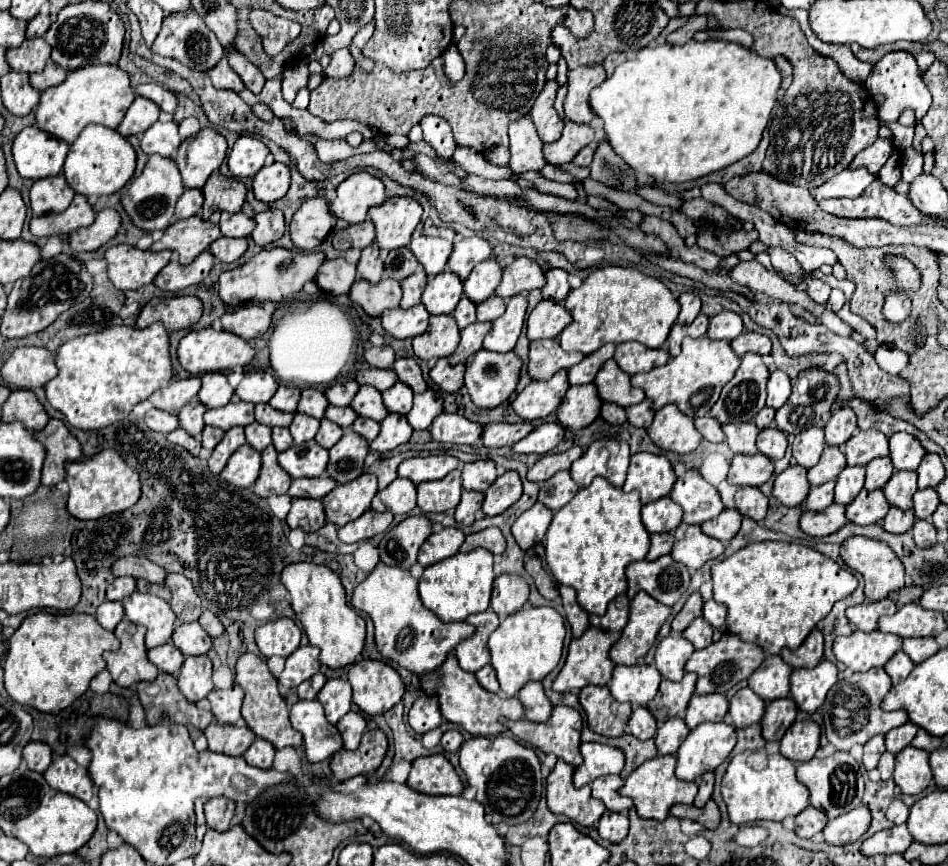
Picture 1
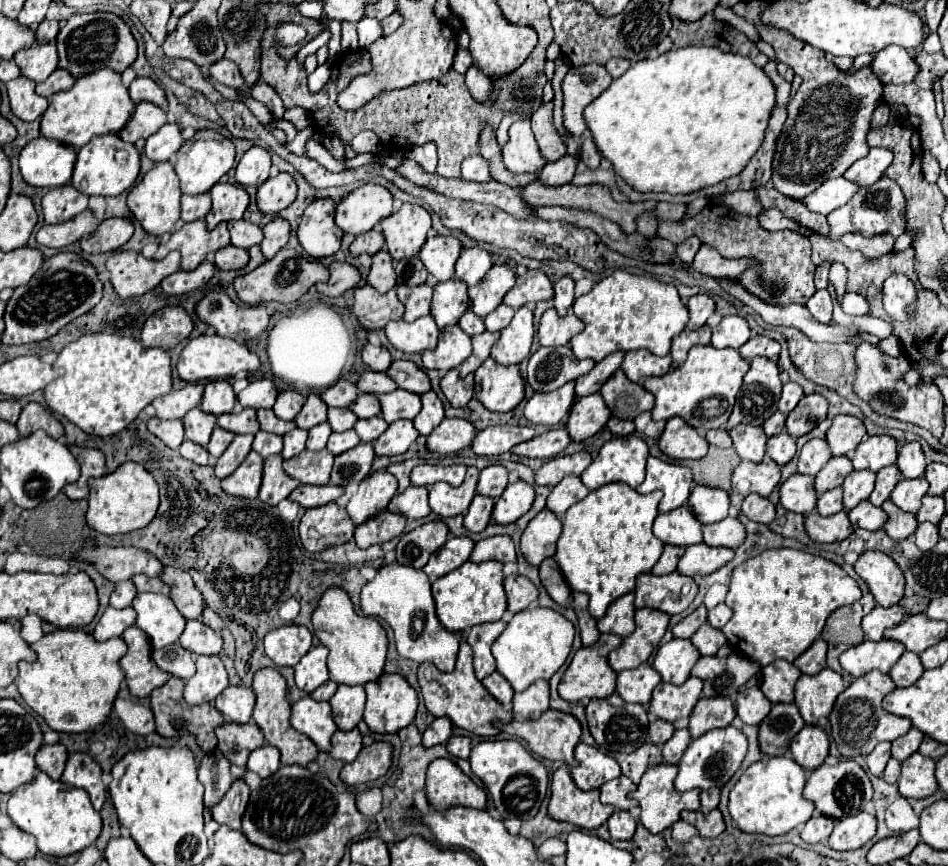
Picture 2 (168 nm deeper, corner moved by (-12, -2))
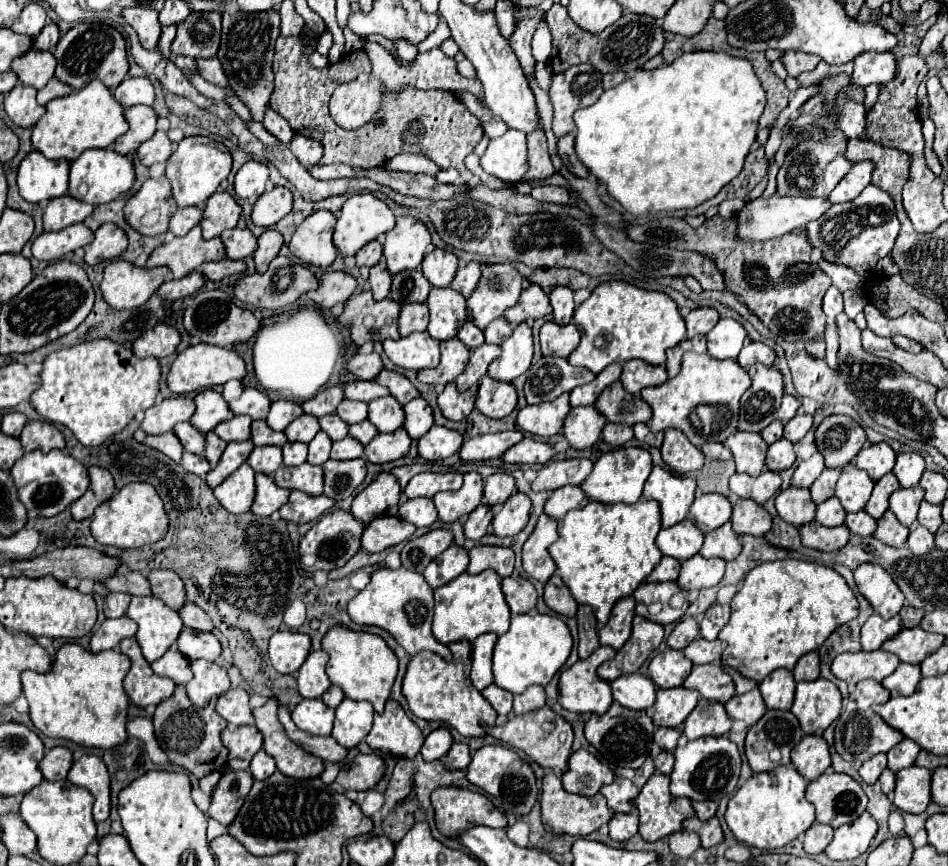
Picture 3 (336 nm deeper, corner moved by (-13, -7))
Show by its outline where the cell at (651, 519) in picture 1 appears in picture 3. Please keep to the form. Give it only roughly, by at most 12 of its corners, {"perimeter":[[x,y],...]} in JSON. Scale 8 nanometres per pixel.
{"perimeter":[[688,519],[662,529],[656,545],[664,555],[694,557],[704,533]]}

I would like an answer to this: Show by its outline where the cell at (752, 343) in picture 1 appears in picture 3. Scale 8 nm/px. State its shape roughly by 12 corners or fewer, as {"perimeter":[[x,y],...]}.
{"perimeter":[[750,341],[738,355],[738,363],[748,369],[754,363],[772,365],[774,349]]}

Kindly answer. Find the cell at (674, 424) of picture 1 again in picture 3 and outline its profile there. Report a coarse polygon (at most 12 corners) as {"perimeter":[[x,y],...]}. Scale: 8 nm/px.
{"perimeter":[[666,429],[662,459],[674,473],[706,457],[680,429]]}

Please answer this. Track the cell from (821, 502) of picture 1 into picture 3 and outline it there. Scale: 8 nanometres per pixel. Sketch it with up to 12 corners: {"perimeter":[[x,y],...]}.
{"perimeter":[[838,497],[818,505],[816,523],[836,527],[846,511]]}

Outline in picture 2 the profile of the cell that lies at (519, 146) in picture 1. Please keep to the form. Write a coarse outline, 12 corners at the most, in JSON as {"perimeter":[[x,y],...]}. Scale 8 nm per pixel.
{"perimeter":[[529,120],[511,124],[501,148],[515,174],[539,172],[539,154]]}

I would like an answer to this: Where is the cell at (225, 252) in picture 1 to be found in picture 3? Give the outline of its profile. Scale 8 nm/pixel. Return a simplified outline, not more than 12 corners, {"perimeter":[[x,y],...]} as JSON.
{"perimeter":[[234,259],[210,261],[202,273],[210,281],[244,273],[246,263]]}

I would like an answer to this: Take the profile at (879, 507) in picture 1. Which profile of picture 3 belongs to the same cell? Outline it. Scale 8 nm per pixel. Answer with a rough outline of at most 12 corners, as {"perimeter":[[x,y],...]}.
{"perimeter":[[866,511],[848,513],[844,525],[854,535],[872,535],[876,519]]}

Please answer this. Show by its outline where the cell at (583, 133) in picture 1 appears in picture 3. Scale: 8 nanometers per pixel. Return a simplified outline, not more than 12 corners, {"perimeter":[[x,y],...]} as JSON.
{"perimeter":[[554,185],[534,187],[530,193],[536,201],[566,205],[570,193]]}

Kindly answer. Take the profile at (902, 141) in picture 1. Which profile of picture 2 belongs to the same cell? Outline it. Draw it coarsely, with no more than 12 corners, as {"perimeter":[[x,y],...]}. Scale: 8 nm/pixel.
{"perimeter":[[880,102],[872,116],[873,128],[888,124],[890,107]]}

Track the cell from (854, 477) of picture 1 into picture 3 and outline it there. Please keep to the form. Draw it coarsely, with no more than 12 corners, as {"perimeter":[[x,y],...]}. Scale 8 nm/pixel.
{"perimeter":[[852,467],[842,471],[836,497],[848,513],[866,507],[874,481]]}

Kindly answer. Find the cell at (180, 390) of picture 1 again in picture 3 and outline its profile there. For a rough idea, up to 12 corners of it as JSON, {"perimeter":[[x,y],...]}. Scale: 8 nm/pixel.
{"perimeter":[[190,397],[162,399],[146,411],[142,429],[160,435],[190,421]]}

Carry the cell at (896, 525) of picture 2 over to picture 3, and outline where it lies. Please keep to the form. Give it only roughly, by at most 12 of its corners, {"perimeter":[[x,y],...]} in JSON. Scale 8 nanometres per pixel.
{"perimeter":[[890,509],[878,519],[874,537],[890,547],[902,547],[910,529]]}

